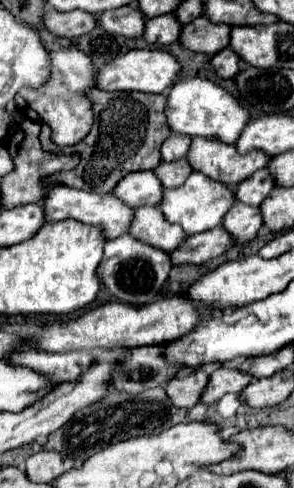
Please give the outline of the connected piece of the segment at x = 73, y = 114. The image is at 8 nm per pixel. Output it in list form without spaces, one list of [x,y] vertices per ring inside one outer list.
[[[60,48],[48,52],[50,56],[50,78],[40,88],[20,88],[16,94],[16,108],[22,116],[34,122],[46,122],[52,128],[52,142],[56,146],[78,144],[92,128],[92,108],[84,96],[86,88],[94,86],[94,68],[90,58],[78,48]]]

